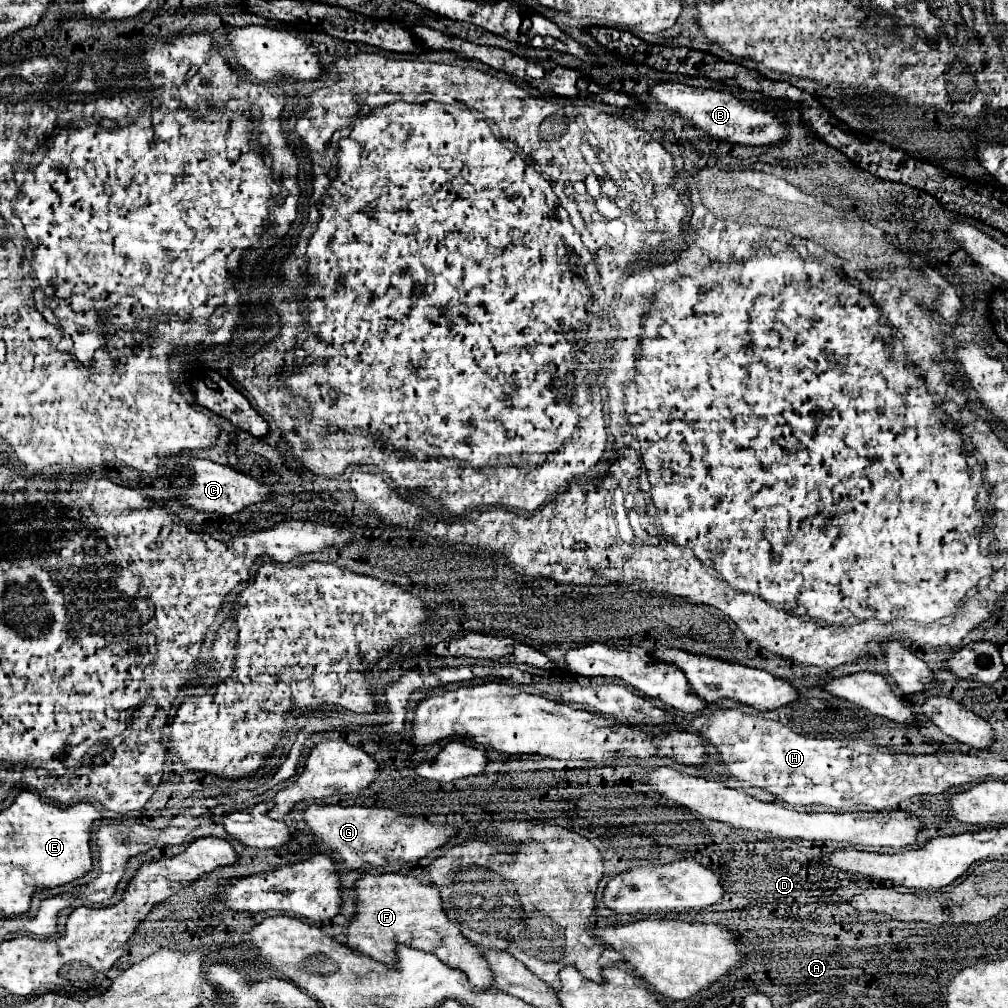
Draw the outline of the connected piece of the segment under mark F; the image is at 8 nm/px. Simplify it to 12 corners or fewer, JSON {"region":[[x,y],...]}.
{"region":[[363,874],[345,944],[383,964],[431,952],[493,986],[481,950],[413,876]]}

